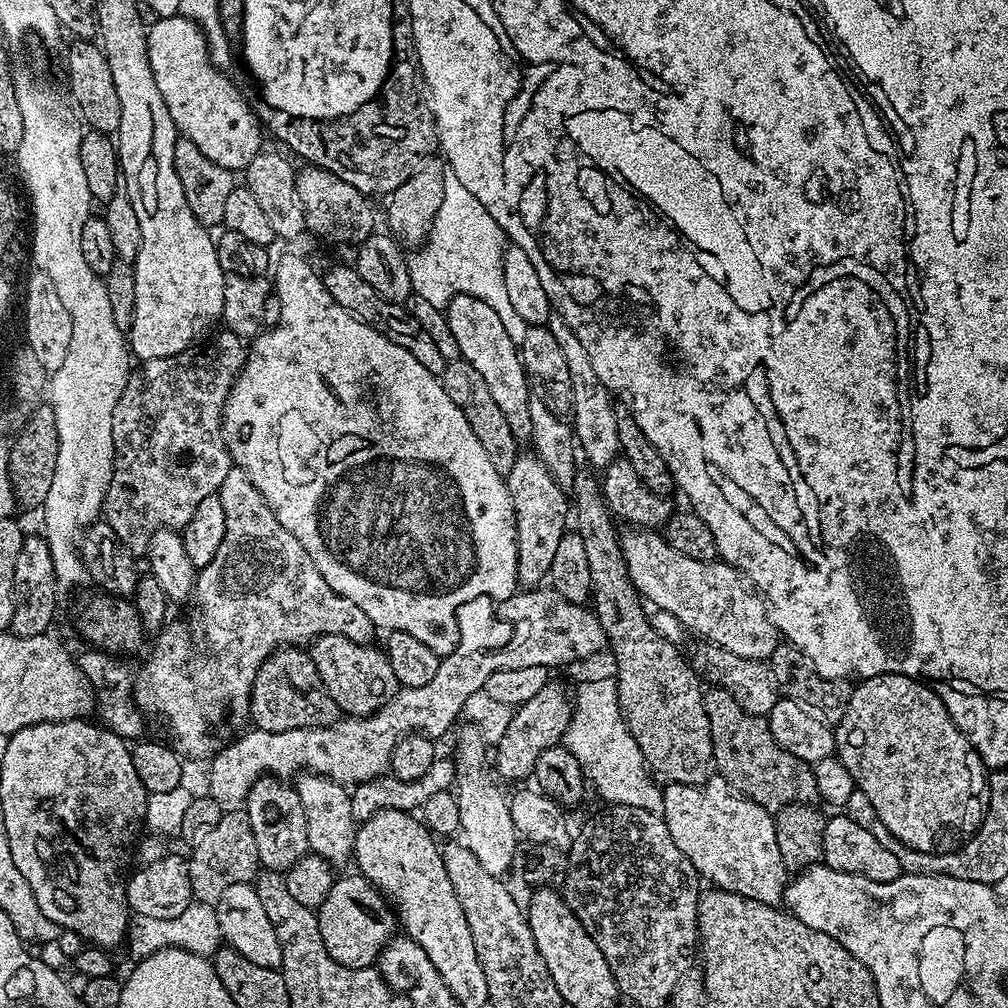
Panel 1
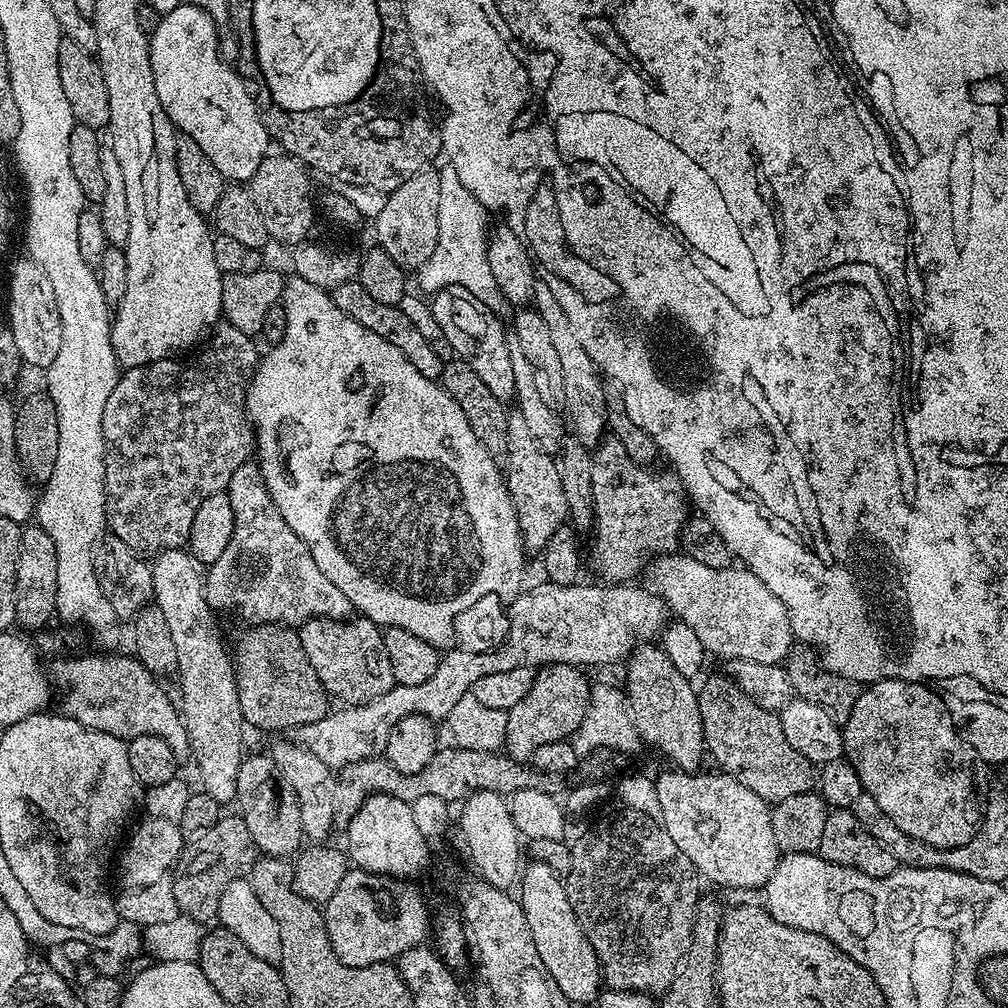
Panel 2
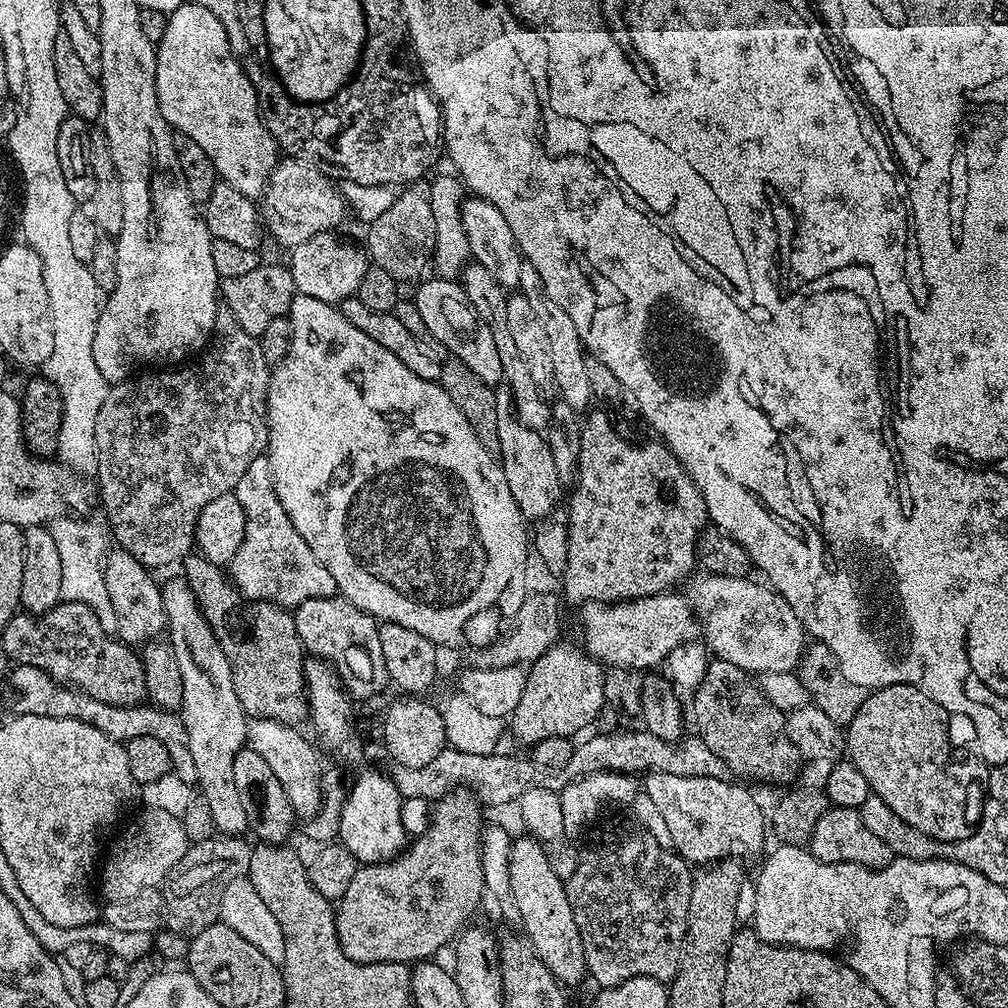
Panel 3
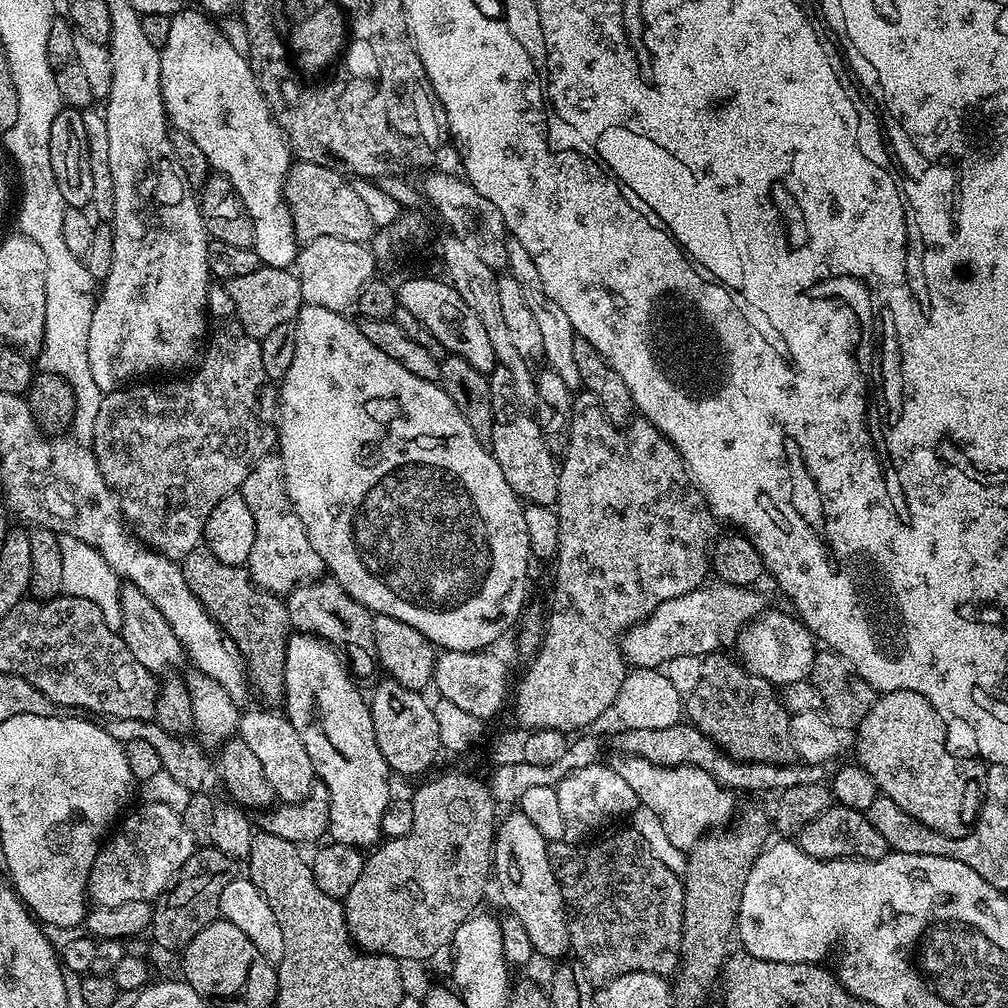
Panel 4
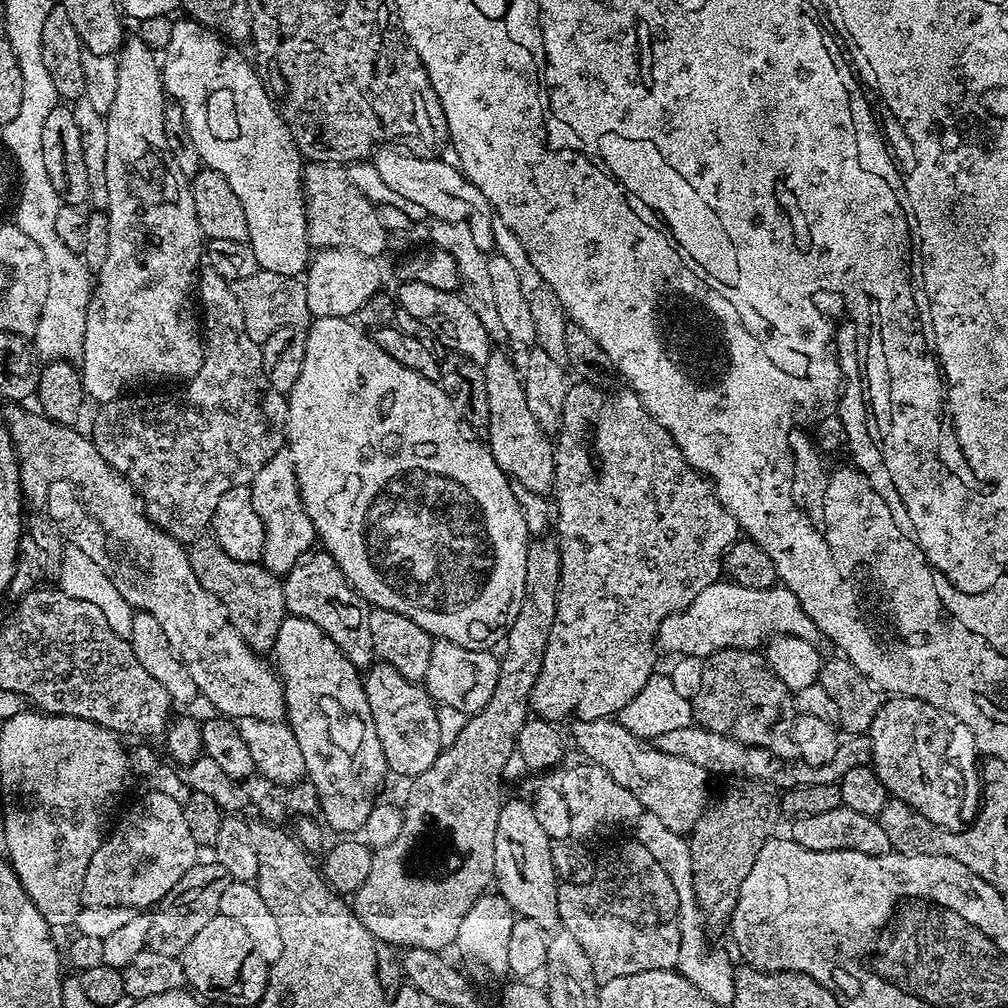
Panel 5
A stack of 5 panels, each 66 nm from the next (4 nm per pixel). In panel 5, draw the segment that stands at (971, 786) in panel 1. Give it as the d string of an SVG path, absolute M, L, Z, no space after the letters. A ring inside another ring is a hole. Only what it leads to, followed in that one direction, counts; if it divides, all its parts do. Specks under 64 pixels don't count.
M892 696L885 699L866 735L872 741L871 767L876 769L878 778L882 778L882 786L886 786L889 797L906 802L906 806L918 810L918 814L926 814L926 818L938 826L959 832L970 820L967 814L968 800L964 797L963 774L954 765L944 764L944 743L948 740L948 728L944 720L945 713L918 698Z

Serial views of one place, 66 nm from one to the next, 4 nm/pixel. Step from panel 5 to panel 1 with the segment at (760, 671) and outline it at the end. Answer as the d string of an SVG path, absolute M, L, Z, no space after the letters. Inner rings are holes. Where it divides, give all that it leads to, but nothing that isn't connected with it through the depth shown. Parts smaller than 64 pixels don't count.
M709 687L704 694L706 718L710 718L712 760L719 779L735 791L758 802L758 806L775 814L791 804L811 804L818 797L812 765L794 758L790 750L782 750L770 734L770 726L763 716L750 714L738 706L735 698L724 688Z

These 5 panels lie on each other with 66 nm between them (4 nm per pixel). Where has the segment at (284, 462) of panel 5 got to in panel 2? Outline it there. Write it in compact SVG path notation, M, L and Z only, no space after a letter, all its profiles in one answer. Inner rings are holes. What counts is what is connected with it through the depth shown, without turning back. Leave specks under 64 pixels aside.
M259 463L240 464L238 470L234 470L234 478L230 478L226 491L230 507L234 510L234 534L222 552L222 558L210 565L204 578L204 593L213 609L232 608L234 615L249 620L247 623L252 626L278 623L299 626L313 618L349 619L354 612L350 598L346 598L346 594L342 594L342 590L338 590L338 586L334 586L334 582L322 574L322 570L318 570L318 562L314 562L302 538L298 538L298 534L286 526L286 518L282 518L278 506L274 506L266 490Z

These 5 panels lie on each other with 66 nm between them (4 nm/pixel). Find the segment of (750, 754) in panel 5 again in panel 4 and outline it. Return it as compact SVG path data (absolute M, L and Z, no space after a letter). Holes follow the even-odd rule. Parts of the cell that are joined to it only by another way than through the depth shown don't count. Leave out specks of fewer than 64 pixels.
M679 722L662 729L630 729L624 728L616 736L616 752L626 756L646 758L658 766L677 768L678 766L694 766L698 770L706 770L722 785L733 793L740 792L772 792L779 794L790 790L790 786L806 786L807 784L823 784L829 779L828 764L806 764L793 762L790 764L771 764L770 762L744 762L734 759L718 748L713 740L706 738L702 730L698 730L691 722Z

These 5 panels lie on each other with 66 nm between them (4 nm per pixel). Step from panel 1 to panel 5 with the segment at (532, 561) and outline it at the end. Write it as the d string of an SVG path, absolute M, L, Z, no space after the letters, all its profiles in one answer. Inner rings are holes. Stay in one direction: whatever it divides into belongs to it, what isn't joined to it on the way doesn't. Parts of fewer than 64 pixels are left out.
M494 350L482 367L486 378L486 406L490 410L486 443L494 462L498 462L509 480L522 482L526 490L551 493L556 487L554 444L549 433L541 430L534 414L530 414L530 406L526 406L524 381L517 361L515 364L504 350Z

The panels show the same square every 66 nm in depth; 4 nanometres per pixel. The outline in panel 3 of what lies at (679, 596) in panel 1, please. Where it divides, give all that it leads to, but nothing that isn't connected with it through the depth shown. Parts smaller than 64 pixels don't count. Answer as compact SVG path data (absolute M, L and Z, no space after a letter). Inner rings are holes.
M701 571L687 581L686 599L696 614L703 643L715 659L730 662L749 674L795 672L804 657L804 627L786 598L760 584L743 576L715 576Z

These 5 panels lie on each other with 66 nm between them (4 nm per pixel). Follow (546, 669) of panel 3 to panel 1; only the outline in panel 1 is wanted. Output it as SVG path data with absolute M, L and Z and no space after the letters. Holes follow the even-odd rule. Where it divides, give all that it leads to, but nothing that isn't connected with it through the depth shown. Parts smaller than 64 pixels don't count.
M550 682L546 686L542 686L542 690L538 690L538 694L534 694L534 698L530 698L530 702L519 705L513 711L510 718L510 726L506 726L506 734L502 734L502 738L494 746L494 772L501 781L504 780L520 780L516 782L524 782L524 780L533 775L536 770L538 757L541 756L542 750L557 747L563 741L564 731L570 726L570 718L572 717L573 701L570 699L570 692L567 692L562 685L556 682Z

